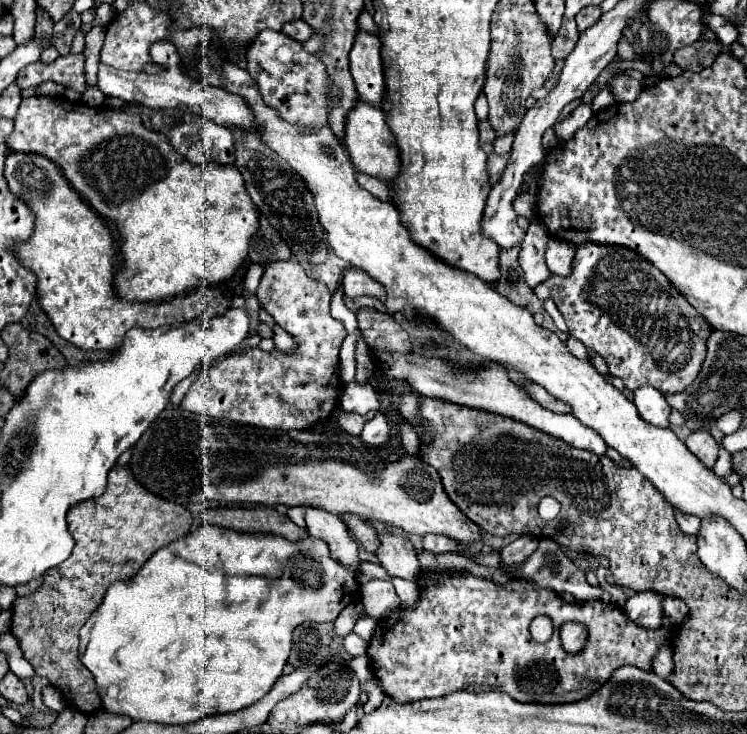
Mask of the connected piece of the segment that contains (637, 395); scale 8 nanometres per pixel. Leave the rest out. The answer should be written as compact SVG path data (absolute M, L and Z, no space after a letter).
M641 387L633 391L633 403L639 411L639 415L657 427L667 427L669 425L669 405L663 397L663 393L659 393L653 387Z

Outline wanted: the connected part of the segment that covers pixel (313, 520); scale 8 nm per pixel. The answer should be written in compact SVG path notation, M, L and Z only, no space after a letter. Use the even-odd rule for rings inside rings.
M307 509L305 521L307 521L307 531L329 545L333 559L341 561L343 565L355 571L359 569L357 543L353 541L345 523L339 517L335 517L333 513L325 513L321 509Z

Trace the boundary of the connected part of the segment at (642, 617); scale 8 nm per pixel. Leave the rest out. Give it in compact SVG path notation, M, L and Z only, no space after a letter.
M637 593L633 597L629 597L627 605L625 605L625 613L627 617L645 629L661 629L663 627L663 617L661 617L661 605L657 605L657 601L661 601L663 595L659 593Z

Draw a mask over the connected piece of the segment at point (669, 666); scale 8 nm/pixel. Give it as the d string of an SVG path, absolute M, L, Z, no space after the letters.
M667 645L659 647L659 651L655 653L655 657L651 661L651 669L653 669L653 673L657 673L663 679L667 679L673 673L673 653Z

